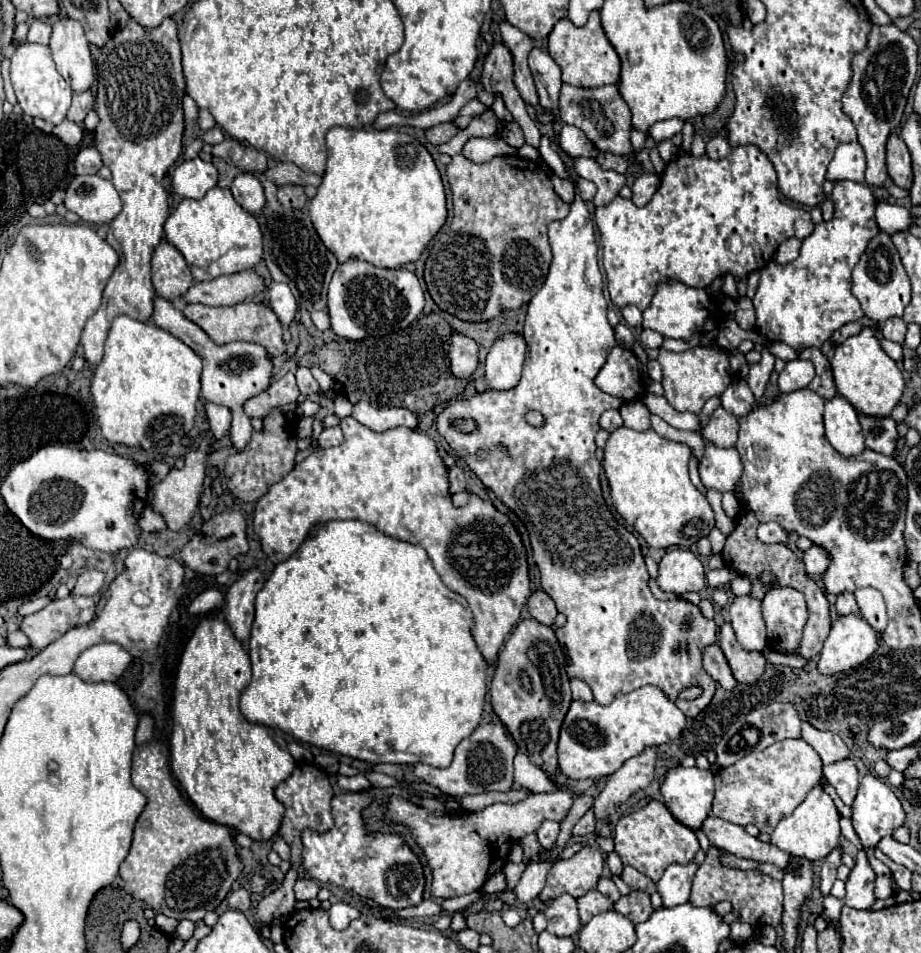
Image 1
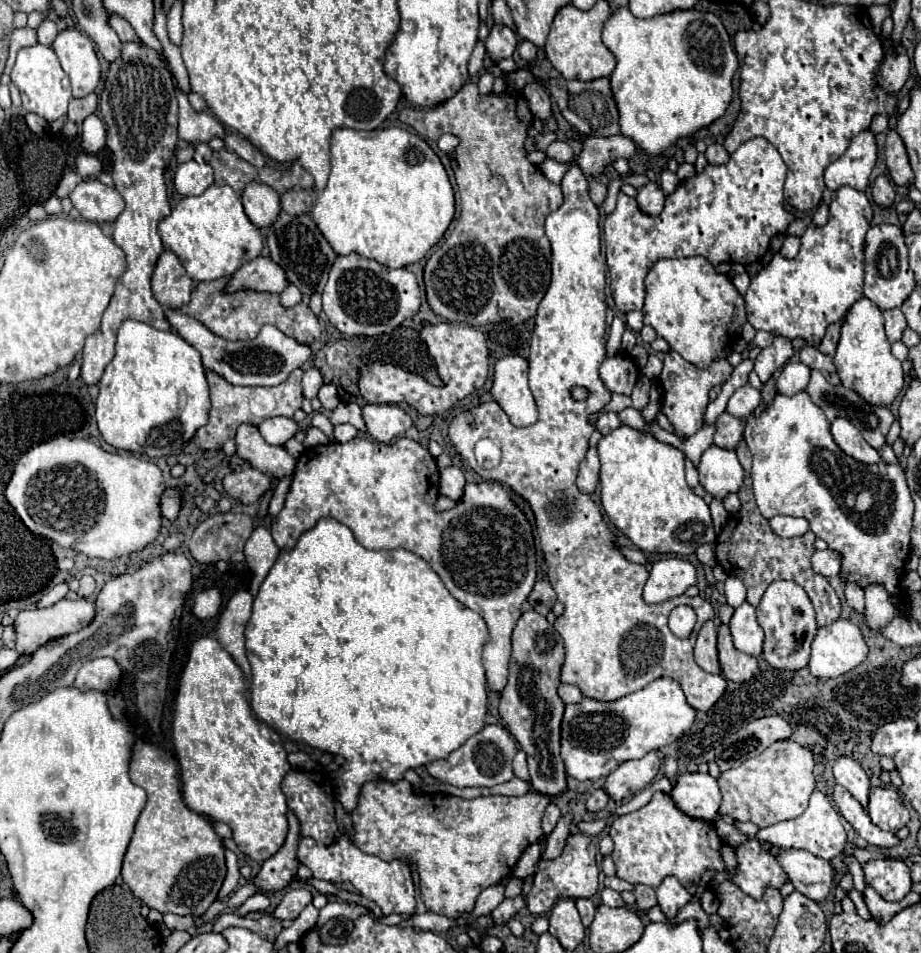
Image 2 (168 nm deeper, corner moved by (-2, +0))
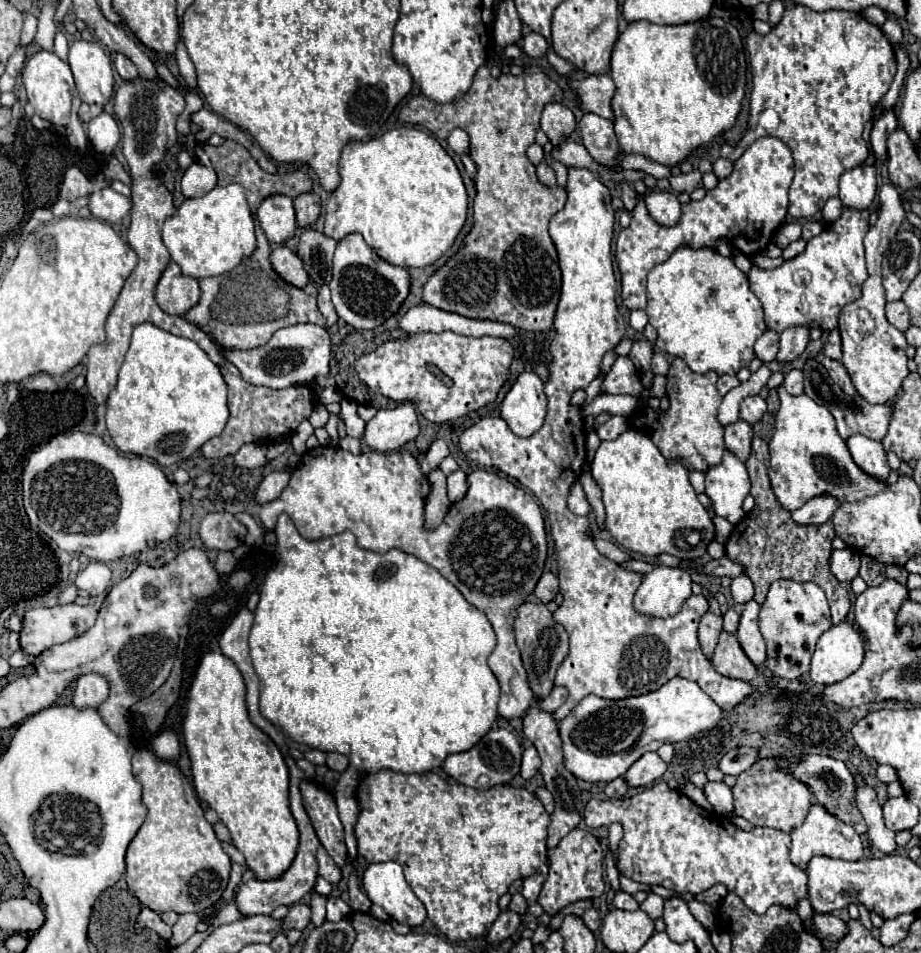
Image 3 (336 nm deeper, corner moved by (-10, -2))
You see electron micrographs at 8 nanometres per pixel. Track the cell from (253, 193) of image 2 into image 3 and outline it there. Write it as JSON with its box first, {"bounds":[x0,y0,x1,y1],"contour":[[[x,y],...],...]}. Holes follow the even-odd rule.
{"bounds":[257,195,297,245],"contour":[[[285,195],[267,197],[257,209],[257,221],[265,231],[267,239],[277,245],[285,243],[297,231],[293,201]]]}

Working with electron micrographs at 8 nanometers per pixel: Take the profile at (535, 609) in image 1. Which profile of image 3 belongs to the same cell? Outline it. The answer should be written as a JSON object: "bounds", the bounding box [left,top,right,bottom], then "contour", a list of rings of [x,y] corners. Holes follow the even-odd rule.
{"bounds":[535,573,559,603],"contour":[[[543,573],[541,579],[537,581],[535,585],[535,595],[543,601],[543,603],[549,603],[551,599],[555,599],[559,591],[559,579],[553,575],[553,573]]]}

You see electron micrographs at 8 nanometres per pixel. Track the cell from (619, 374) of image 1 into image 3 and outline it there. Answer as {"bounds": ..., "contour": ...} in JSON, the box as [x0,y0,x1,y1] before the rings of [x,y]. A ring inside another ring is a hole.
{"bounds":[601,357,643,397],"contour":[[[617,357],[611,371],[603,379],[601,393],[627,393],[637,397],[641,391],[643,387],[637,367],[631,363],[629,357]]]}

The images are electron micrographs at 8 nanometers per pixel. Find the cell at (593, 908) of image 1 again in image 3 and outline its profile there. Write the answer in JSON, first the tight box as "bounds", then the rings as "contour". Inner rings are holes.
{"bounds":[581,909,601,931],"contour":[[[585,909],[585,913],[581,915],[581,919],[583,919],[583,923],[585,923],[591,931],[597,931],[599,925],[601,925],[601,919],[599,919],[599,915],[597,915],[595,909]]]}

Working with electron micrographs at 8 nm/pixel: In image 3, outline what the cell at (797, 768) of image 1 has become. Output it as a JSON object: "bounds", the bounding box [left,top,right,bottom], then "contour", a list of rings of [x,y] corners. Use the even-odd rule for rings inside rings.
{"bounds":[733,759,813,833],"contour":[[[759,759],[749,771],[737,777],[737,785],[733,787],[735,815],[745,817],[759,827],[773,827],[791,833],[807,817],[807,811],[813,805],[813,795],[807,791],[807,787],[803,787],[803,783],[781,771],[779,765],[781,763],[777,759]]]}

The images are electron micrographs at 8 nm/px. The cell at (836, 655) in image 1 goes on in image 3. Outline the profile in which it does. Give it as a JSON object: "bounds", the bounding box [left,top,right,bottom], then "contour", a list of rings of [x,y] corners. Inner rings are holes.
{"bounds":[809,621,863,685],"contour":[[[841,621],[819,637],[809,675],[817,685],[831,685],[855,673],[861,663],[863,641],[847,621]]]}

